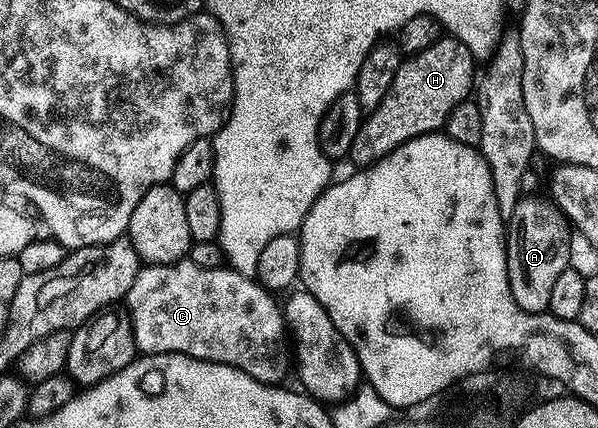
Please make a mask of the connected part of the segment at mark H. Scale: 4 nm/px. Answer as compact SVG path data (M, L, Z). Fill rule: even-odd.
M440 37L433 45L429 45L429 49L416 55L406 56L400 62L397 77L393 77L393 85L389 85L389 93L385 93L385 97L381 97L381 105L377 105L377 109L369 112L362 125L359 126L357 137L353 137L350 162L359 163L355 165L375 163L417 135L442 132L447 126L449 113L453 113L456 104L472 94L473 84L477 79L475 63L477 63L476 56L471 54L470 49L460 39L450 37Z

